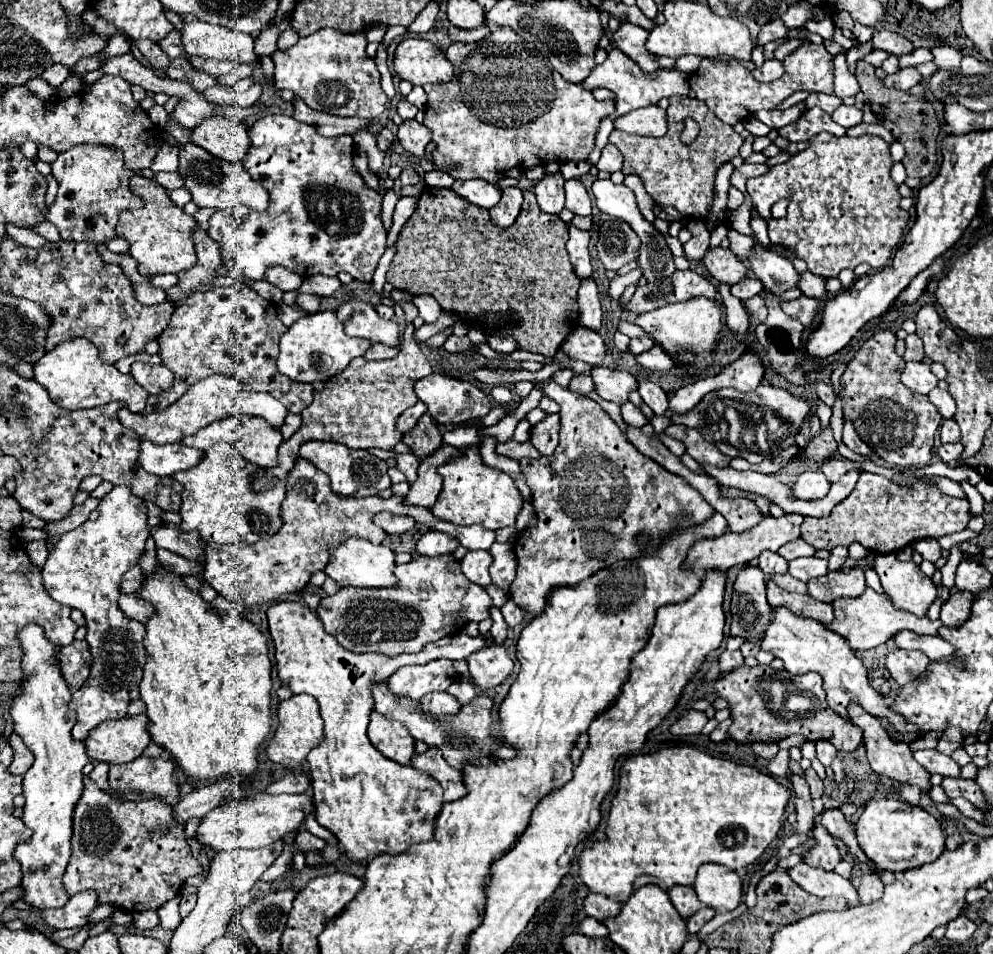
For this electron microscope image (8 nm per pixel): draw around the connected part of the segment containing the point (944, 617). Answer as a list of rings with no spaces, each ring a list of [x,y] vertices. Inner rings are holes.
[[[955,592],[941,606],[941,622],[945,626],[961,626],[969,618],[969,610],[975,596],[971,592]]]

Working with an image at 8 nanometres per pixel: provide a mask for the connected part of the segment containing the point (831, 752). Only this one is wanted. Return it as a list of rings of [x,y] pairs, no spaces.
[[[819,740],[815,746],[817,746],[817,758],[819,758],[819,762],[821,762],[825,768],[829,768],[831,762],[835,760],[835,756],[837,756],[835,746],[829,744],[827,740]]]

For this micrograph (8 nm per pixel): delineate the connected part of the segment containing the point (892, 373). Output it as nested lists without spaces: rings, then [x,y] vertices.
[[[879,330],[875,336],[865,340],[841,376],[843,416],[853,422],[859,438],[891,466],[921,468],[931,460],[933,436],[941,426],[943,416],[931,404],[929,396],[917,394],[901,384],[899,376],[903,364],[905,360],[895,352],[893,332]]]

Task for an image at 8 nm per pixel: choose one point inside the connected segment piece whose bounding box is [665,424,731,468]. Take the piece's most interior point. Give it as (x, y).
(705, 453)

